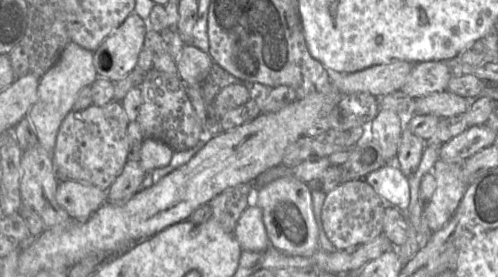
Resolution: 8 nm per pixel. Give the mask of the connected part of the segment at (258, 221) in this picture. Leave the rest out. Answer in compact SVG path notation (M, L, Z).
M251 204L241 215L233 234L242 251L262 252L271 246L262 210L255 204Z

